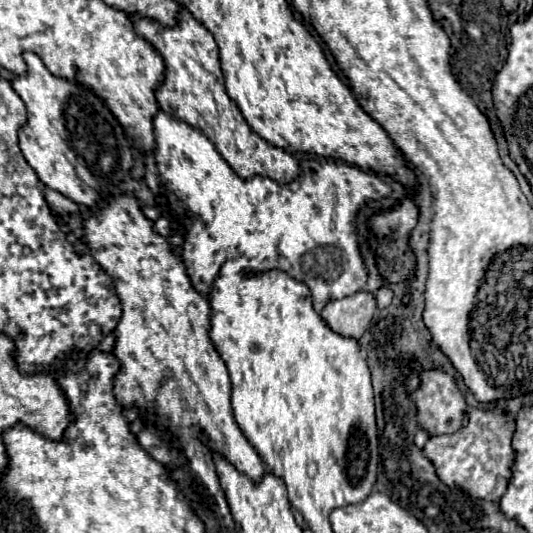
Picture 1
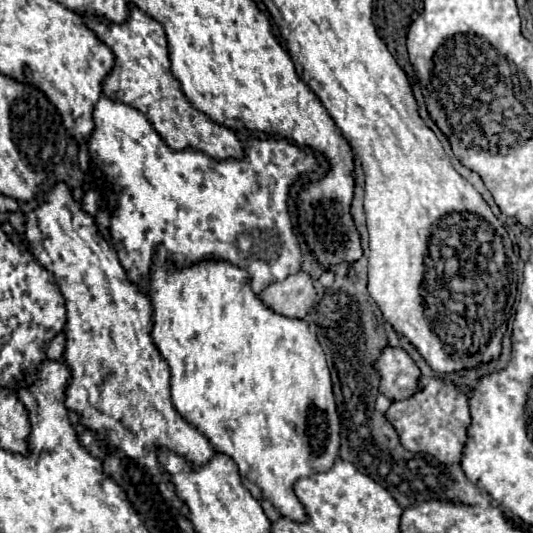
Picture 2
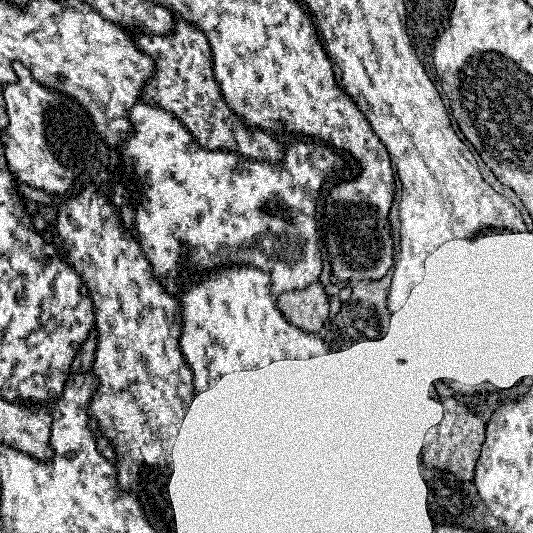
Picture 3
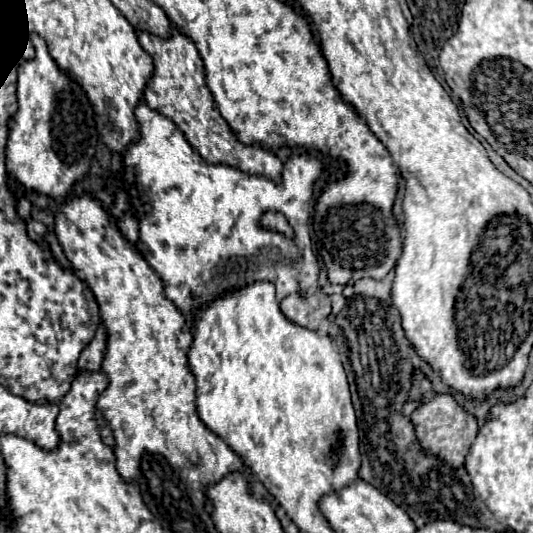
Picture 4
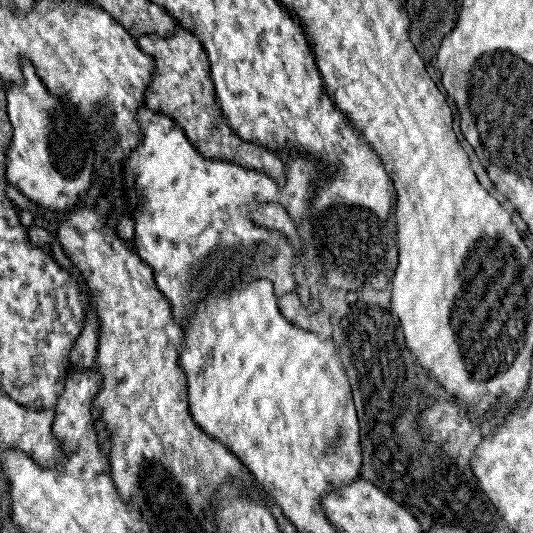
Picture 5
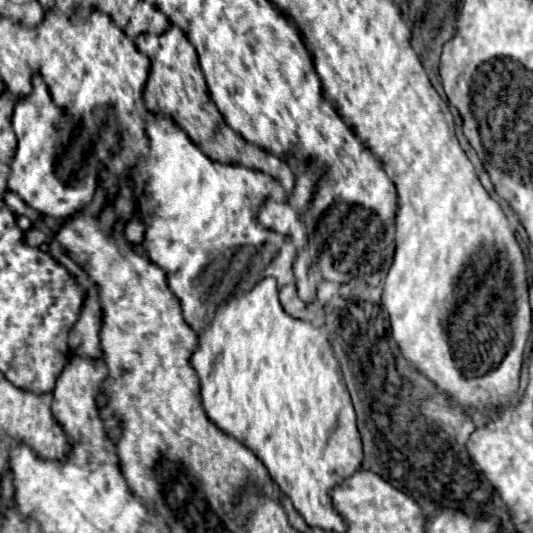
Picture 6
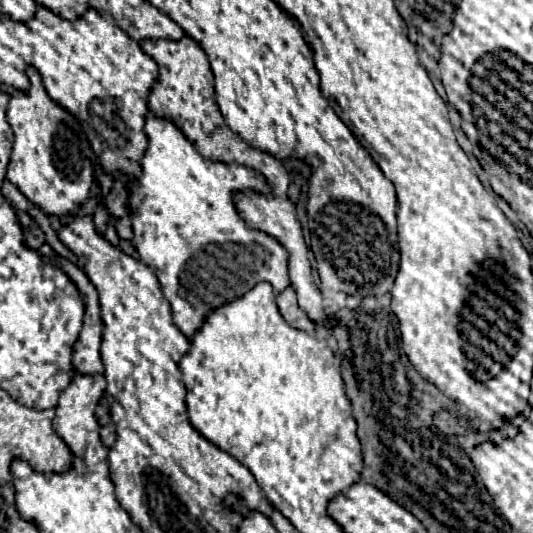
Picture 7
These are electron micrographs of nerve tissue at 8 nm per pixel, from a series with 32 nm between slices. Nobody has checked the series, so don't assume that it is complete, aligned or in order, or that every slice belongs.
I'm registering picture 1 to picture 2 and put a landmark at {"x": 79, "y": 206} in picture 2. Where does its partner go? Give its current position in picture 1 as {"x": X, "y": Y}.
{"x": 149, "y": 226}

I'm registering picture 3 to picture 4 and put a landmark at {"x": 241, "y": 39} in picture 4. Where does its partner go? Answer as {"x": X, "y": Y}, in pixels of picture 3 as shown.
{"x": 252, "y": 30}

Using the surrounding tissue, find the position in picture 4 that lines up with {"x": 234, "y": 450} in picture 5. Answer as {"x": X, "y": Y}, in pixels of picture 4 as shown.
{"x": 236, "y": 449}

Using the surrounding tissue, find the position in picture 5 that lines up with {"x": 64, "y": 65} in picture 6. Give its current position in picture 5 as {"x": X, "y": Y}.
{"x": 58, "y": 58}

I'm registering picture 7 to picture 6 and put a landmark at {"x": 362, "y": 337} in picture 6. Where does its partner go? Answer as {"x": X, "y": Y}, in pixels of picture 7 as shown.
{"x": 372, "y": 348}

